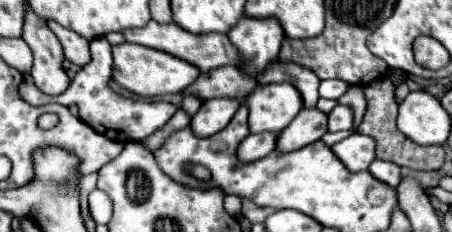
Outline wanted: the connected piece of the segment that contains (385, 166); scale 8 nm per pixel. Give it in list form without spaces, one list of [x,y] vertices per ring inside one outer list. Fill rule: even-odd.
[[[373,160],[373,164],[369,166],[369,172],[387,182],[389,186],[395,186],[401,182],[401,168],[397,164],[391,164],[391,162],[383,162],[383,160]]]

